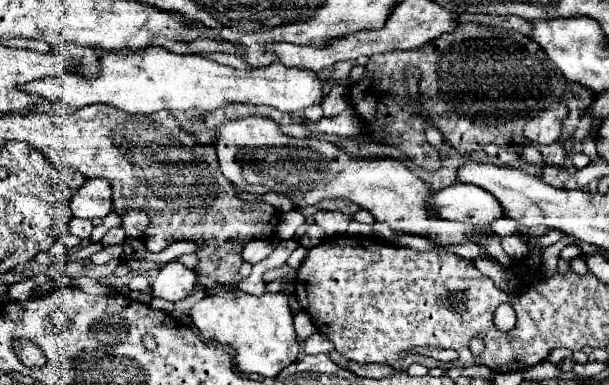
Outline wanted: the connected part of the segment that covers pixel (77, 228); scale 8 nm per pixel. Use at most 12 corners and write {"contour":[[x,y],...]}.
{"contour":[[72,218],[68,232],[78,238],[90,238],[90,220]]}

